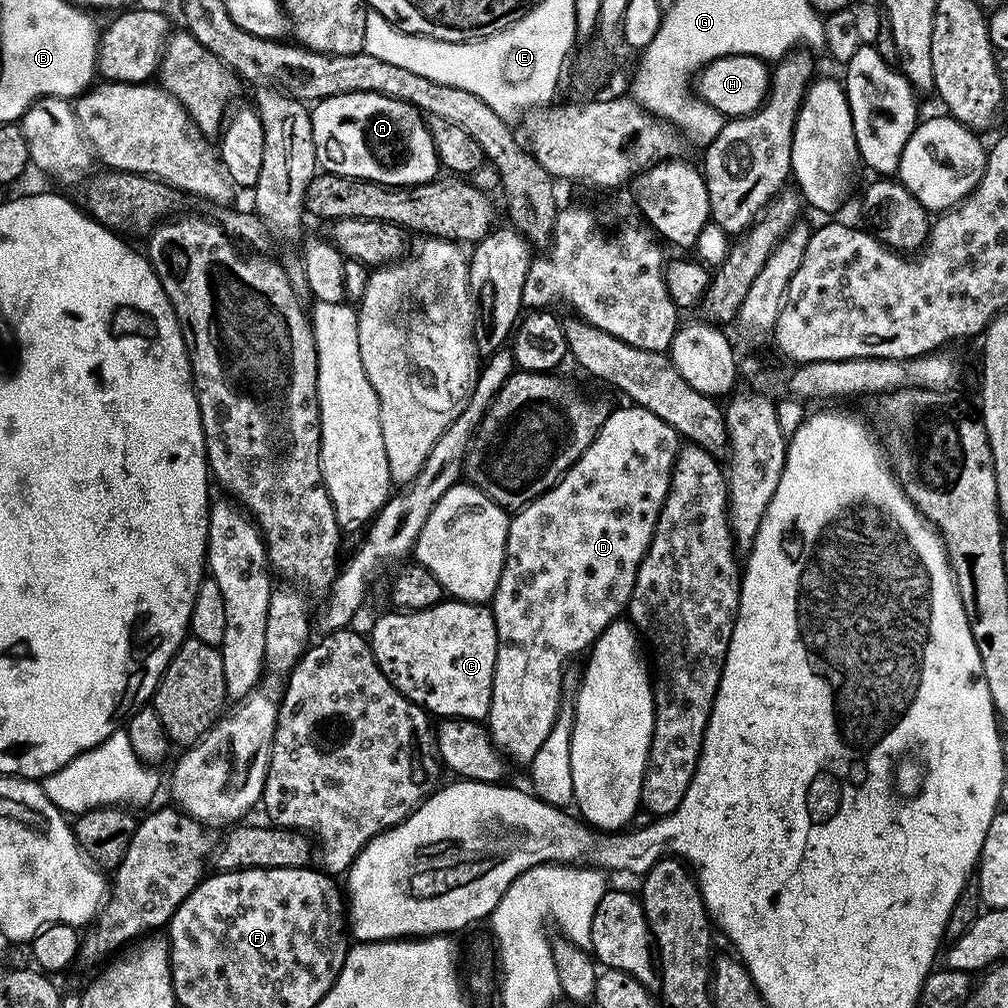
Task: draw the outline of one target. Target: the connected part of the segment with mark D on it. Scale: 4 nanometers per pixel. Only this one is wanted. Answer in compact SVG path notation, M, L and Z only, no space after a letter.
M639 406L627 407L616 408L613 412L611 409L605 415L604 422L600 425L594 442L590 442L587 450L557 480L556 485L536 497L535 500L527 501L523 505L524 509L517 516L513 515L508 521L508 541L504 551L502 574L496 592L490 601L492 617L496 623L496 661L494 662L492 701L486 717L486 727L492 741L511 763L513 760L516 764L531 765L534 754L538 754L538 750L542 750L542 742L546 742L550 730L556 724L557 716L562 711L560 695L564 692L564 663L571 656L578 655L579 652L581 654L587 653L596 643L597 638L608 628L608 625L627 609L628 599L632 597L640 564L644 561L644 555L648 553L652 536L656 533L656 523L672 481L672 465L676 462L676 457L682 447L682 440L675 428L662 422L662 418L658 418L650 410Z

